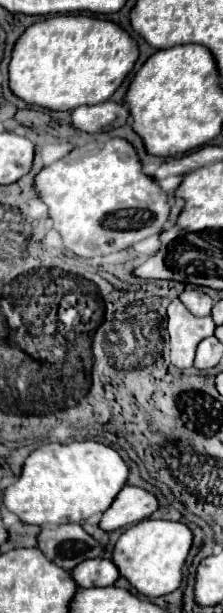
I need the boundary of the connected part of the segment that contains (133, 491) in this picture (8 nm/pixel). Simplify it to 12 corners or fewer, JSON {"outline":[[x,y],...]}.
{"outline":[[124,487],[98,527],[112,533],[158,509],[152,493]]}

